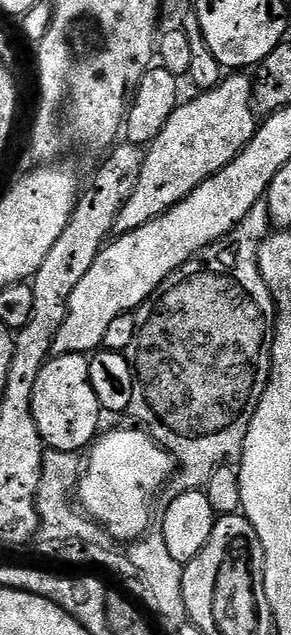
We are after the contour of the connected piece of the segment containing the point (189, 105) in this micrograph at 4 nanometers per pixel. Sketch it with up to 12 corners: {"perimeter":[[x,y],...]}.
{"perimeter":[[225,75],[147,145],[116,219],[132,232],[225,168],[258,127],[254,84]]}

